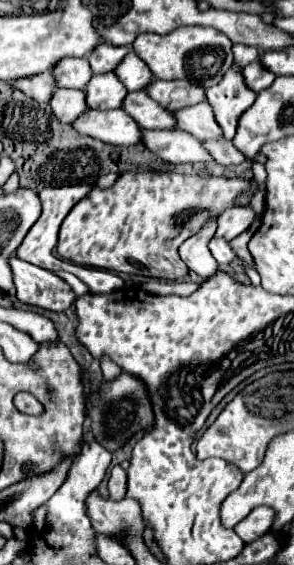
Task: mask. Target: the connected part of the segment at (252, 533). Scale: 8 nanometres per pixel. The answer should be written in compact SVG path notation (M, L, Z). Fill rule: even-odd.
M256 507L256 509L252 509L252 513L246 519L242 519L234 527L234 531L236 531L236 535L242 537L244 543L250 543L250 541L260 539L270 529L272 519L274 519L274 511L272 509Z

